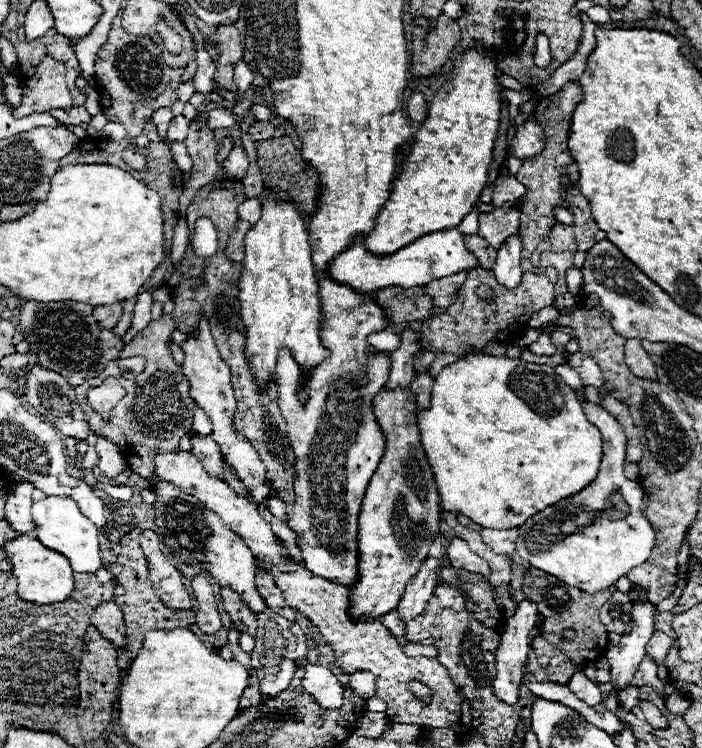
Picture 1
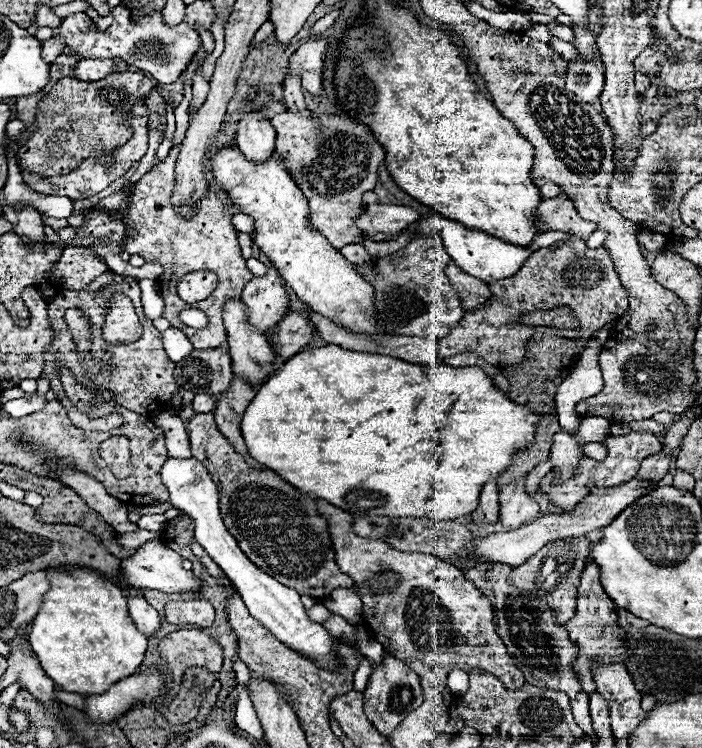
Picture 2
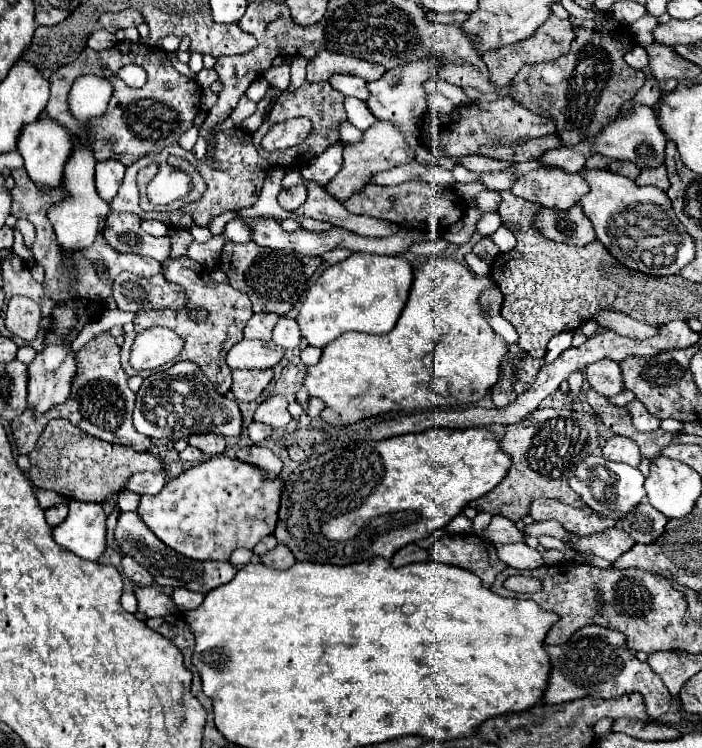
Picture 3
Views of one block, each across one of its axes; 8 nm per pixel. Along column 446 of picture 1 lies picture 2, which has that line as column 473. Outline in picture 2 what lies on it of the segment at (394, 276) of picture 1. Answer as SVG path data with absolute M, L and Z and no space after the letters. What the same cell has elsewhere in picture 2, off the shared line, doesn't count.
M435 213L426 218L426 220L412 222L410 226L406 226L404 230L400 230L400 232L394 234L394 236L378 232L378 234L374 234L374 236L368 238L368 240L372 240L372 242L390 242L390 240L396 240L400 234L404 234L404 232L408 232L408 230L414 230L414 238L424 238L435 235L442 236L450 258L452 258L464 272L468 272L470 276L476 276L476 278L480 278L480 280L484 280L484 282L494 282L494 280L502 280L502 278L514 276L514 274L522 268L522 264L524 264L536 250L546 248L546 246L552 246L556 240L564 240L564 238L566 238L566 234L562 234L562 232L546 232L546 234L536 236L532 244L528 244L528 246L518 246L518 244L504 242L504 240L500 240L500 238L494 238L494 236L490 236L490 234L486 234L486 232L470 230L470 228L466 228L466 226L454 222L454 220L448 220L448 218L444 218L444 216Z

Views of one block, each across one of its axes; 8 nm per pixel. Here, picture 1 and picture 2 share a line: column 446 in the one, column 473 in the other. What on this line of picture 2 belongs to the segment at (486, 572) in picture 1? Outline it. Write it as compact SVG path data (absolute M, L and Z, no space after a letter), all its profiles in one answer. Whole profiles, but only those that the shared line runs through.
M634 478L626 484L614 486L614 488L594 488L590 496L586 496L580 504L576 504L572 510L568 512L554 512L554 514L546 514L542 518L536 518L530 524L522 524L520 528L512 530L512 532L494 532L488 534L486 538L482 538L472 554L480 560L480 562L500 562L500 564L510 564L510 566L518 566L524 564L530 556L534 556L534 552L538 552L542 546L546 546L550 540L562 540L562 538L576 538L576 536L586 536L590 530L594 528L604 528L608 526L628 504L632 504L634 500L638 500L640 496L648 494L652 488L652 484L648 484L646 480Z

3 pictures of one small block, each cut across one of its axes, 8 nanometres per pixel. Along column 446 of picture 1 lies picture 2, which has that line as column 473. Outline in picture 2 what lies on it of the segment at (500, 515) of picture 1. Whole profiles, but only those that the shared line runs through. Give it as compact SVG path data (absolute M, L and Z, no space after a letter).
M328 344L322 348L308 348L304 352L294 354L288 362L284 362L282 368L278 368L256 392L256 398L246 408L244 420L242 420L242 436L248 444L248 452L254 460L260 464L266 464L270 470L280 474L288 484L294 488L324 498L326 502L354 514L354 516L390 516L390 518L430 518L430 520L458 520L478 506L478 496L486 482L492 482L500 478L512 464L514 456L520 450L526 450L534 444L536 434L536 422L538 414L522 404L516 404L498 390L492 380L484 374L480 366L468 366L468 368L456 368L446 364L444 360L434 362L430 366L412 364L400 358L382 356L382 354L368 354L368 352L352 352L344 350L336 344Z

